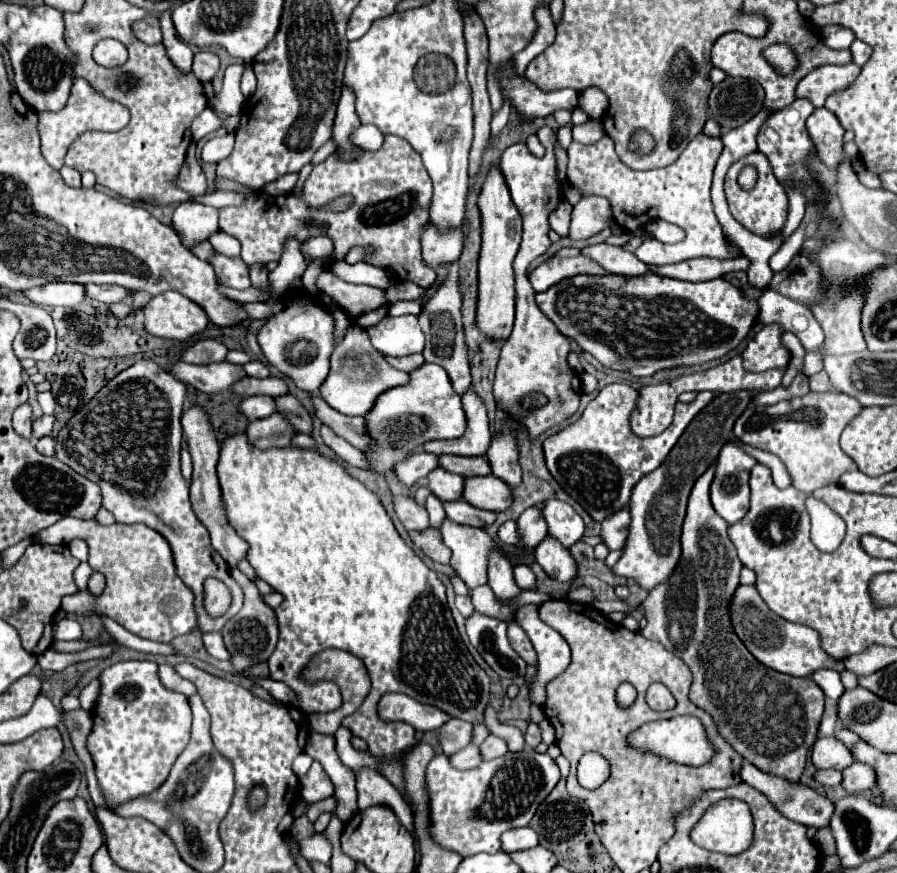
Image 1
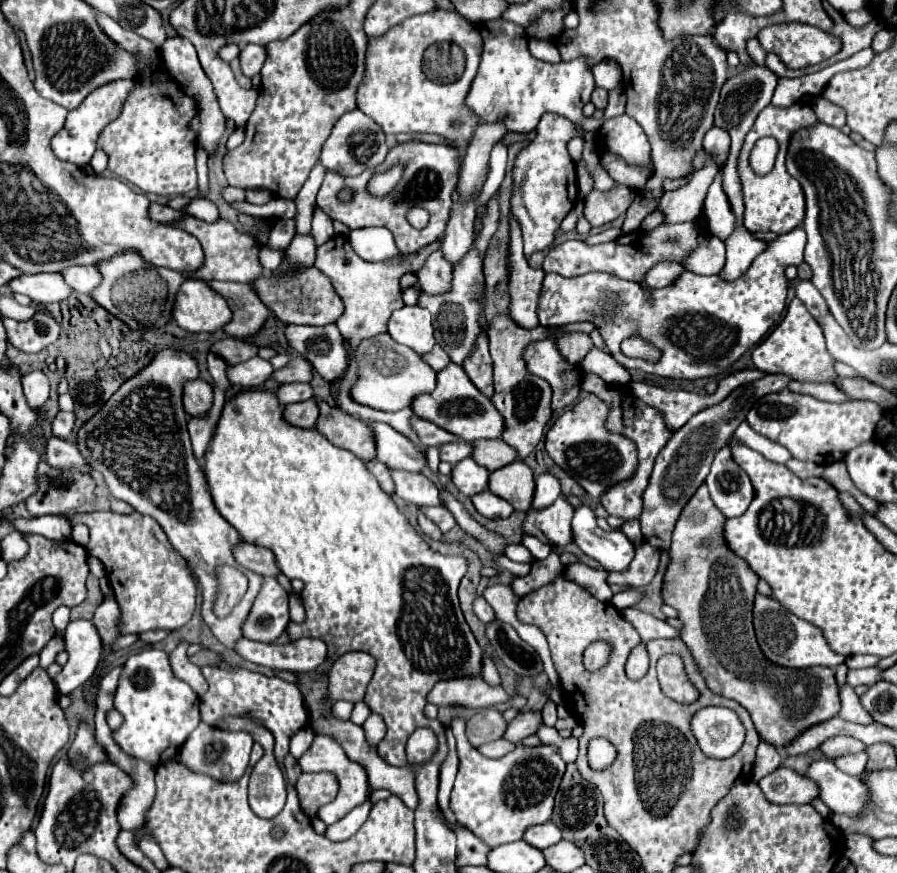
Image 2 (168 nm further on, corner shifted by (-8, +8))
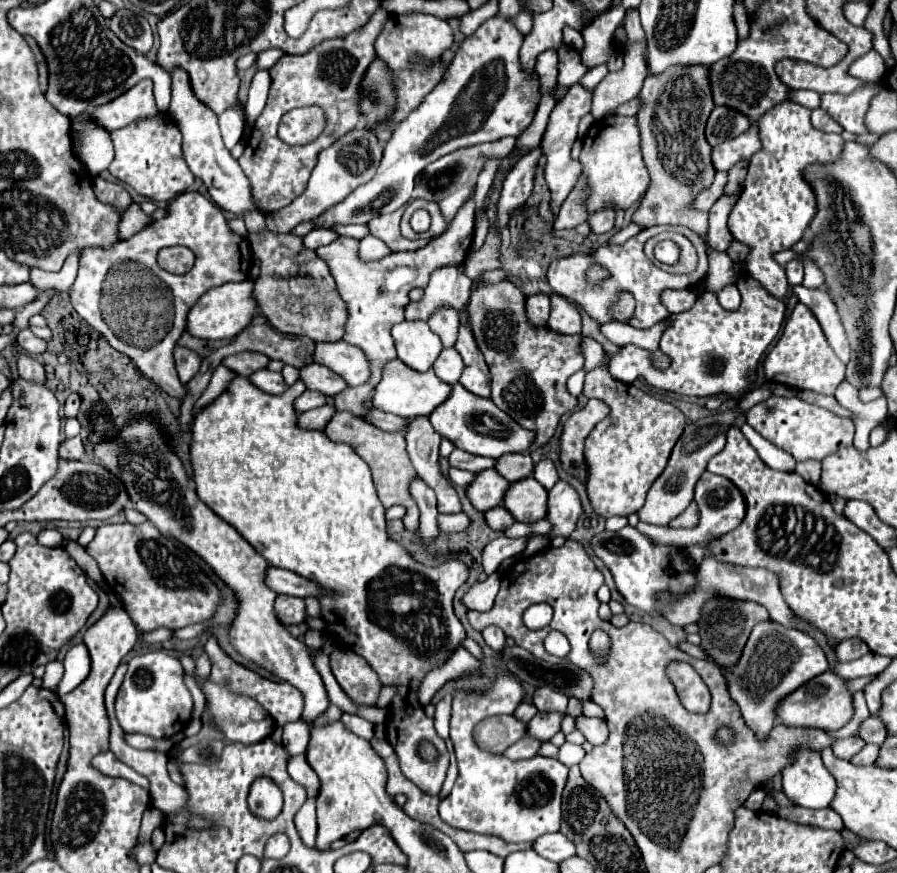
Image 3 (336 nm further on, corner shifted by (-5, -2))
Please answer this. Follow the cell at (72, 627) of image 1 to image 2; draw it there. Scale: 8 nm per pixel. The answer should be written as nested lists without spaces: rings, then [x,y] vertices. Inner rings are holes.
[[[73,620],[63,634],[63,640],[69,660],[55,678],[55,686],[59,694],[69,694],[93,676],[97,662],[101,660],[101,638],[89,620]]]

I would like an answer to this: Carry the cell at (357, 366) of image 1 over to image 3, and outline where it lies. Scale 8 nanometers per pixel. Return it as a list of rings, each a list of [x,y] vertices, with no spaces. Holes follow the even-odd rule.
[[[396,358],[394,362],[386,364],[382,380],[374,390],[372,402],[374,402],[374,406],[378,406],[384,412],[390,412],[390,414],[396,414],[402,418],[414,418],[414,414],[426,414],[426,416],[432,414],[432,410],[438,408],[450,396],[450,392],[452,392],[452,384],[442,382],[434,374],[434,370],[416,372],[416,370],[410,370],[406,364],[402,364]]]

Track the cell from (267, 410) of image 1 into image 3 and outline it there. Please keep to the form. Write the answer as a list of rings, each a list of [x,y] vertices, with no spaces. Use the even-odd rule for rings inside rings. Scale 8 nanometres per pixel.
[[[306,390],[300,398],[296,398],[294,402],[294,408],[296,412],[308,412],[312,408],[318,408],[318,406],[324,406],[326,404],[326,396],[320,394],[320,392],[314,392],[314,390]]]

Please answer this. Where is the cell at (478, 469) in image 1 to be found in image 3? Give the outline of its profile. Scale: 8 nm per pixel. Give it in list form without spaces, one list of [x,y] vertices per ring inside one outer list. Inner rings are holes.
[[[506,454],[498,460],[496,470],[508,482],[518,482],[518,480],[524,480],[526,476],[534,474],[534,462],[532,462],[530,454]]]

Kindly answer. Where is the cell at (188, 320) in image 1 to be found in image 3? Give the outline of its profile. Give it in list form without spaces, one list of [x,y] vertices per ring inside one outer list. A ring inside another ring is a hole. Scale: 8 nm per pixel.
[[[250,278],[244,282],[230,282],[208,290],[188,314],[188,332],[204,340],[230,340],[238,336],[258,314],[258,302],[254,300],[252,290],[254,282]]]

